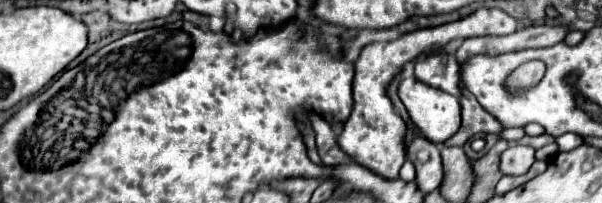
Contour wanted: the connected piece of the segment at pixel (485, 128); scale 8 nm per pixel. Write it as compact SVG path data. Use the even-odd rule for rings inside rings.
M462 86L462 126L460 130L444 142L444 146L464 146L476 134L500 134L504 126L482 106L478 106L476 98Z

